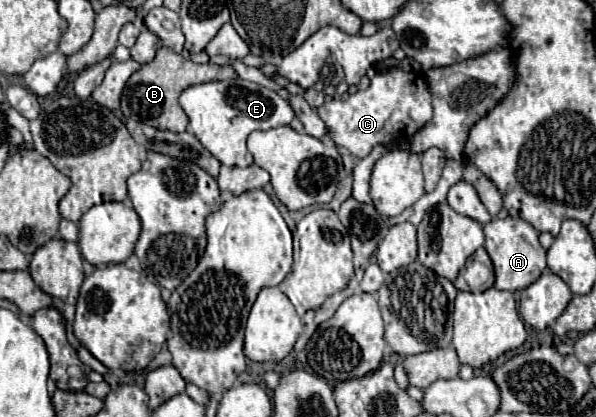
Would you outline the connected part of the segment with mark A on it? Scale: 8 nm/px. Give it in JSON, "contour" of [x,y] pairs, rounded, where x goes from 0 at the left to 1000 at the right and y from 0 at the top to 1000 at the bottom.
{"contour":[[[851,518],[847,528],[827,523],[814,542],[814,600],[820,604],[827,633],[831,633],[831,691],[867,700],[881,686],[894,681],[914,647],[914,600],[904,585],[904,556],[881,528]]]}

